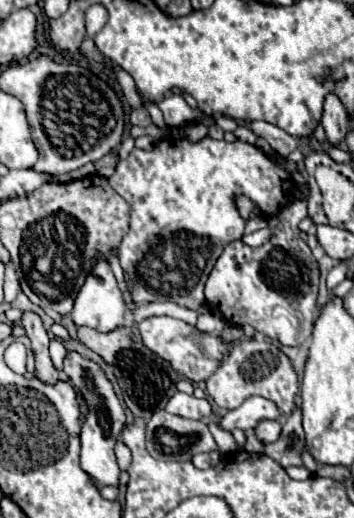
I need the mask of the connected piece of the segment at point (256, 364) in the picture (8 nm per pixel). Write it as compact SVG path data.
M244 340L230 350L218 370L206 380L206 386L208 394L216 400L220 408L232 410L238 408L250 396L262 396L266 400L272 400L282 414L290 414L294 408L294 396L298 392L298 376L290 360L282 354L278 346L270 342Z

